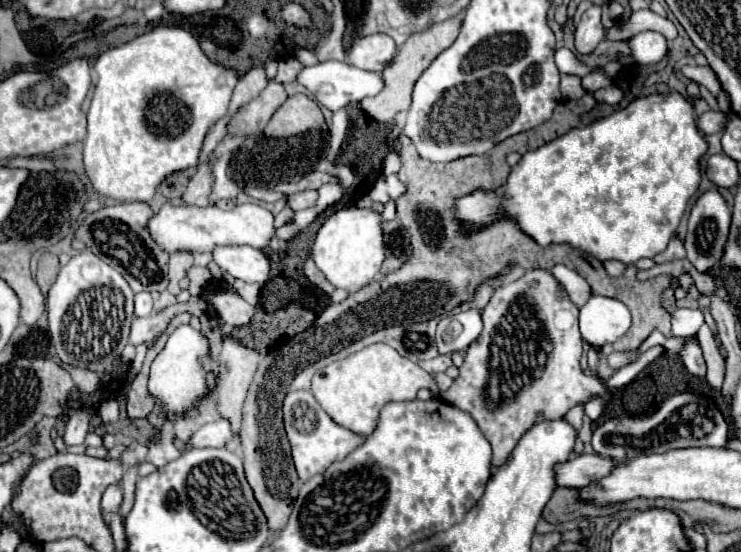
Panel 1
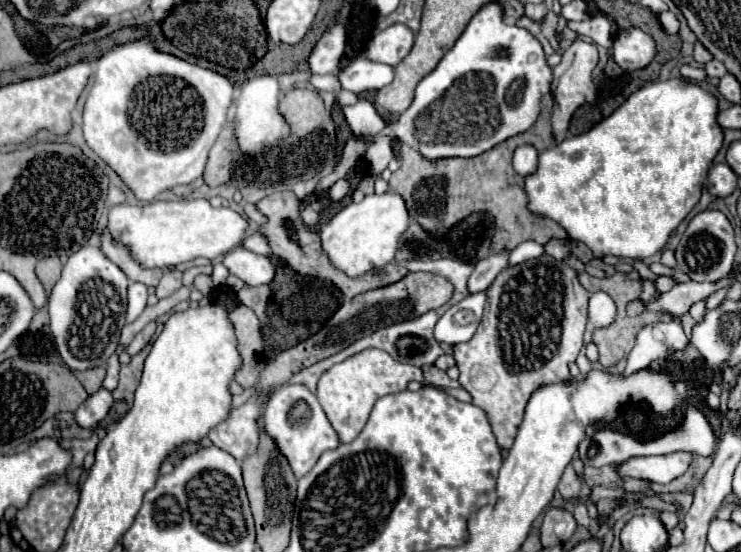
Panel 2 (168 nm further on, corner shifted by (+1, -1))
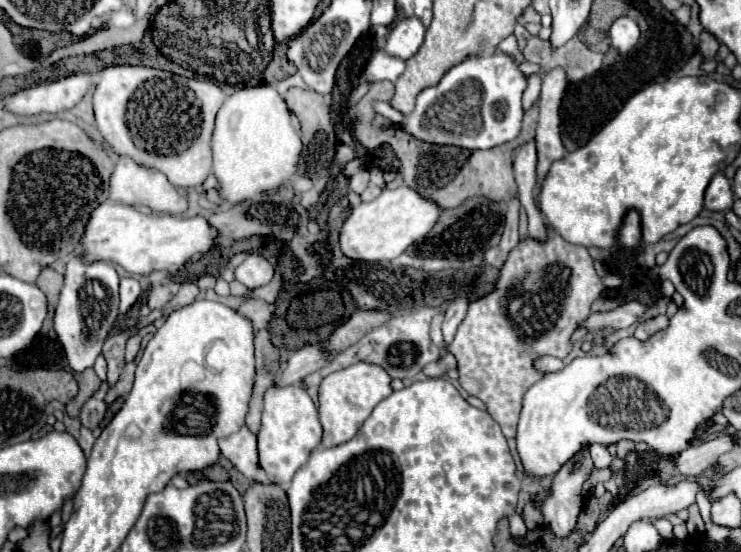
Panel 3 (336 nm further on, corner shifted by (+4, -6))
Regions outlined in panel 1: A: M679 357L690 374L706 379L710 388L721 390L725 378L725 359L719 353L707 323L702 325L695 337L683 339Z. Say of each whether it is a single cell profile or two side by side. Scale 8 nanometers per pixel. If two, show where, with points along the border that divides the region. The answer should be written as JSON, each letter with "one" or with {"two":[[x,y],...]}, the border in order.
{"A":{"two":[[695,337],[705,362],[705,378]]}}

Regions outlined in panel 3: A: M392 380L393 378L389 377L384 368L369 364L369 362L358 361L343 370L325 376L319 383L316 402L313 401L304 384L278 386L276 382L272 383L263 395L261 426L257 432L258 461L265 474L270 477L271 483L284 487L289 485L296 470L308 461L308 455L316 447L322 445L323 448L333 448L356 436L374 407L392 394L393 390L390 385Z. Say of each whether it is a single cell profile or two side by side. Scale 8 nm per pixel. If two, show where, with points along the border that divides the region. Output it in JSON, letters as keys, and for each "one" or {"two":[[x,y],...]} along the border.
{"A":{"two":[[316,402],[318,419],[321,425],[321,444]]}}

